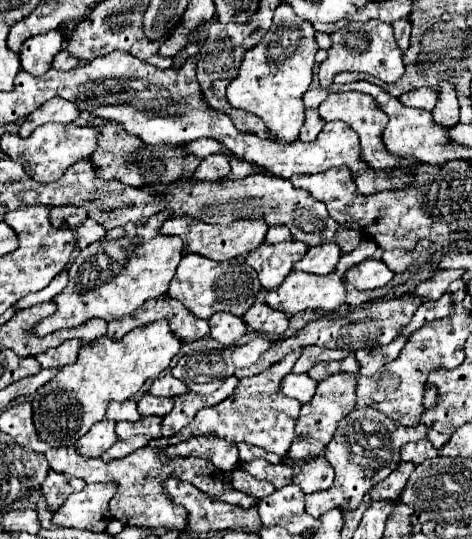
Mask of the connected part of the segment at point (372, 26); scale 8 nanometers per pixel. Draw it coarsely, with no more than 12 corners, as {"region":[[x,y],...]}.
{"region":[[350,22],[330,34],[322,88],[338,72],[396,82],[404,72],[392,26]]}

